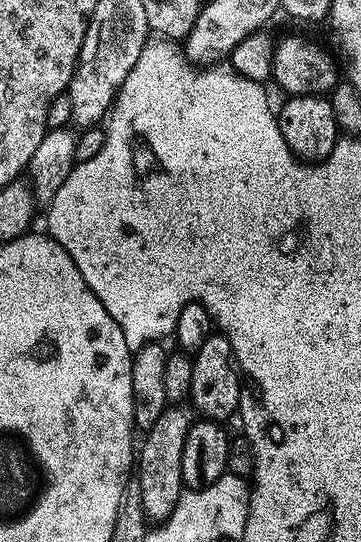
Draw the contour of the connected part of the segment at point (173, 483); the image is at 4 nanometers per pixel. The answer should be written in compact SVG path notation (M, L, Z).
M168 407L160 415L160 419L156 419L156 423L152 423L150 429L145 430L143 439L140 441L140 448L136 453L136 484L140 487L140 499L144 503L144 511L146 512L147 522L161 523L168 519L168 515L172 515L172 511L176 507L176 503L180 499L180 495L184 492L182 483L182 464L184 463L184 439L188 439L188 431L192 424L191 410L186 407Z

